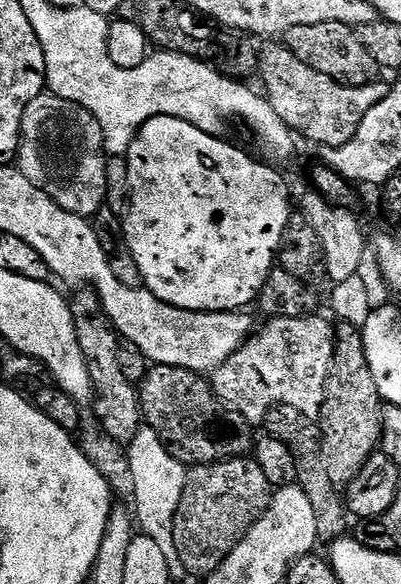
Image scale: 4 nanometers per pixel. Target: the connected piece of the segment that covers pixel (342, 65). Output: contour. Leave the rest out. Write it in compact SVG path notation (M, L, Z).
M297 24L297 28L289 28L281 36L282 45L297 56L309 68L321 72L321 76L329 76L329 80L337 80L346 86L369 86L380 77L379 63L369 56L365 44L361 44L356 27L345 24Z

